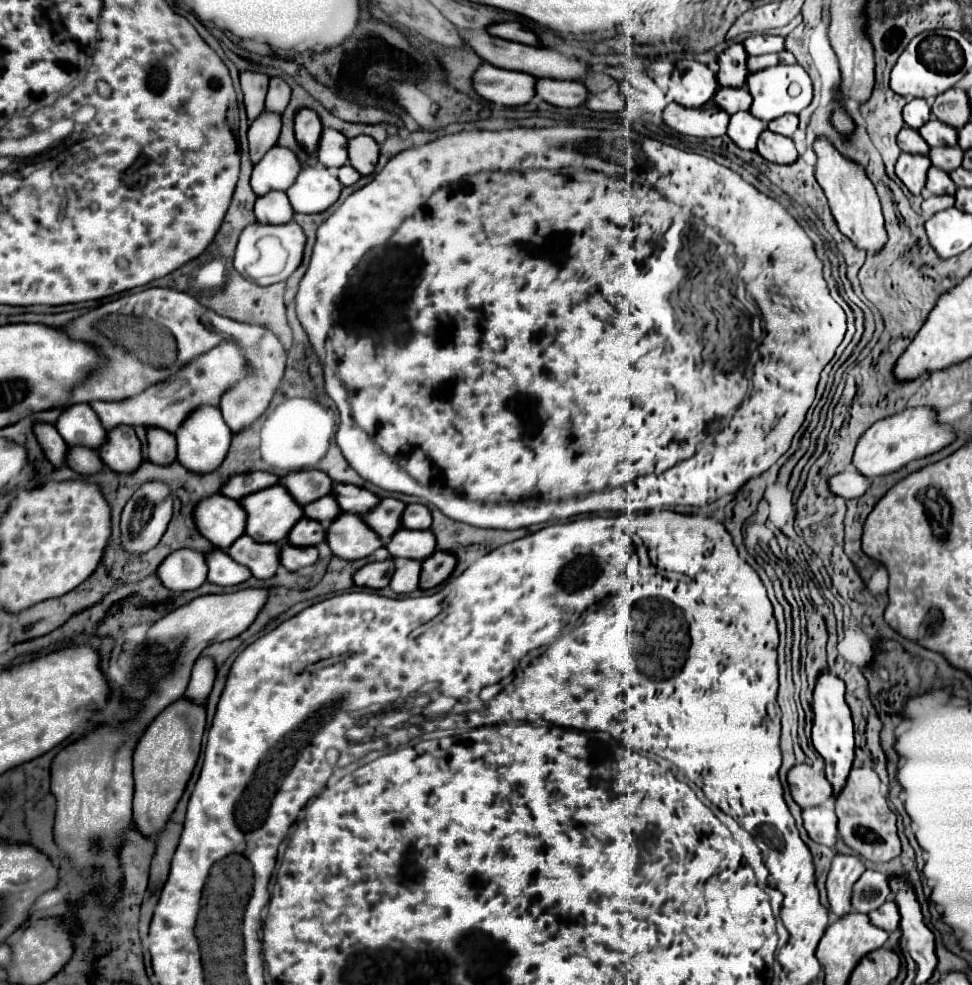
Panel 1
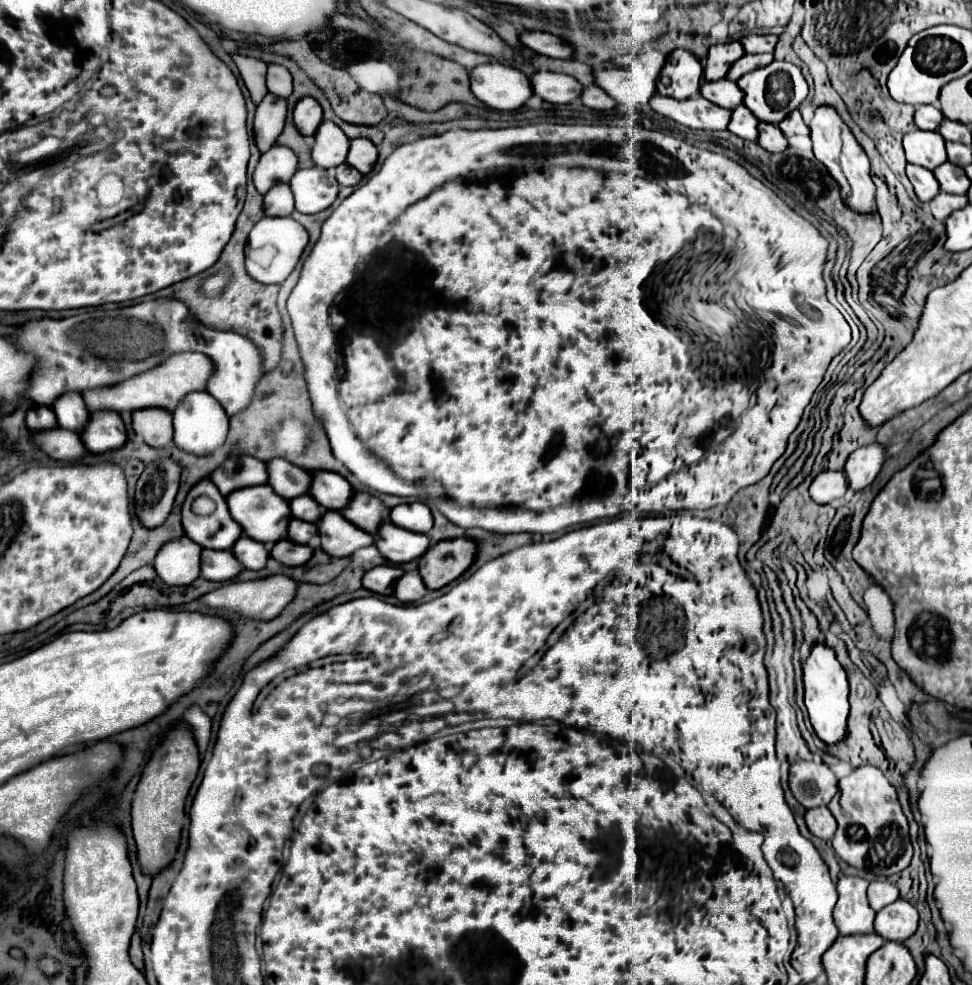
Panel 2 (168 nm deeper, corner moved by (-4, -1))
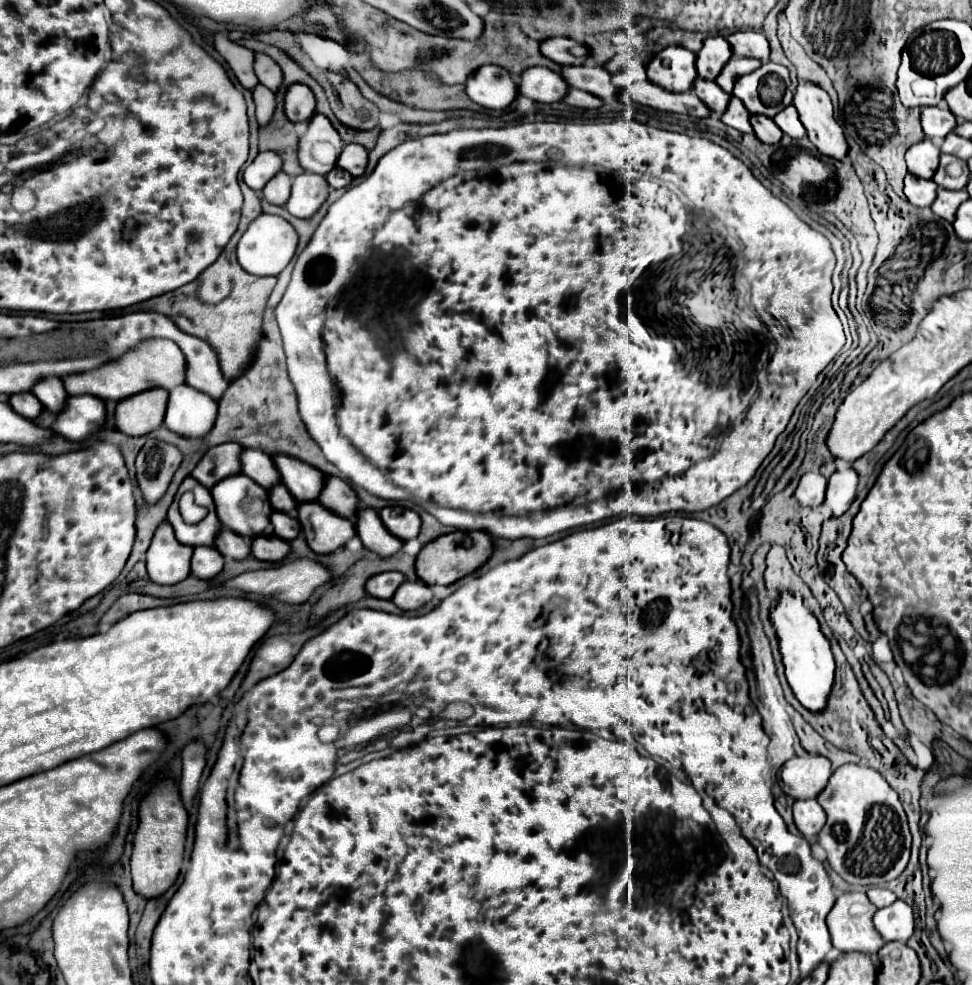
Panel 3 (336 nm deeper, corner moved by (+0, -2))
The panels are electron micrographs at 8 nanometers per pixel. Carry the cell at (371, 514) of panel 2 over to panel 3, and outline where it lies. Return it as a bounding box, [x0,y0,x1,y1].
[318,477,360,521]

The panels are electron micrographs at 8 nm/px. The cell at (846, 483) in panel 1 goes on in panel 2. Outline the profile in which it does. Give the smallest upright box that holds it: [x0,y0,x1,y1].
[810,472,848,504]

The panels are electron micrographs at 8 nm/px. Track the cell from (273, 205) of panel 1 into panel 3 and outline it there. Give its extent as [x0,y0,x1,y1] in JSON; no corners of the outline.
[262,173,292,205]

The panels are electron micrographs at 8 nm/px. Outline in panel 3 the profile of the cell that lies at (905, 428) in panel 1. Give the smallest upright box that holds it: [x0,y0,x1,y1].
[824,465,858,515]

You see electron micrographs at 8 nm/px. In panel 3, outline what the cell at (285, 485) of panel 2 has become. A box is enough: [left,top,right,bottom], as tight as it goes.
[240,449,282,491]

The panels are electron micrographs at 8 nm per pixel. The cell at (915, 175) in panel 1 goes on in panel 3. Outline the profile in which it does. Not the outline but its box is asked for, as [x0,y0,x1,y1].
[904,175,936,207]

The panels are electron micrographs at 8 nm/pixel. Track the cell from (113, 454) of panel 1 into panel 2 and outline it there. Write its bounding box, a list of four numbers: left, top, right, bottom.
[80,412,126,454]

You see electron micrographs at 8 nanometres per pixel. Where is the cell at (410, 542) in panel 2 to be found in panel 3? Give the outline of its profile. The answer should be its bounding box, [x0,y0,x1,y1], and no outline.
[356,509,404,557]

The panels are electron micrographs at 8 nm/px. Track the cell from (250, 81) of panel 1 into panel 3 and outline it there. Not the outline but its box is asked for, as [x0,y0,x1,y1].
[214,33,258,89]

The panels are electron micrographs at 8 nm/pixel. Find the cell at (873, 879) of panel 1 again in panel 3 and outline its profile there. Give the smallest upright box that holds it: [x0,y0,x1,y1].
[866,887,896,907]

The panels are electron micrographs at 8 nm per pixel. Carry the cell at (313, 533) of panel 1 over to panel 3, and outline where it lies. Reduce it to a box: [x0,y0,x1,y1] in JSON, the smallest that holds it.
[272,511,302,541]

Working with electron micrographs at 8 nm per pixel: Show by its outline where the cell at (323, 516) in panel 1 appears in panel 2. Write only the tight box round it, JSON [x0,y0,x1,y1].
[288,494,324,522]

